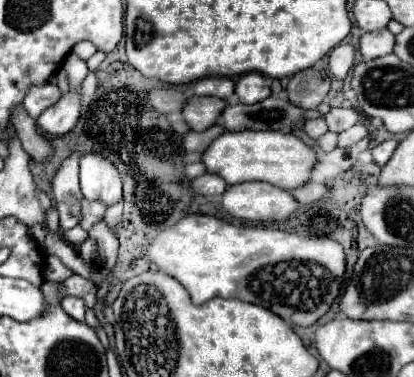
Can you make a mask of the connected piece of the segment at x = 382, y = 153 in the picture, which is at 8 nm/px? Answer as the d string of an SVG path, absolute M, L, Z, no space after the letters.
M385 140L383 144L377 144L377 146L371 150L371 152L373 152L373 160L375 160L375 164L383 166L383 164L391 158L395 146L397 146L397 140Z

